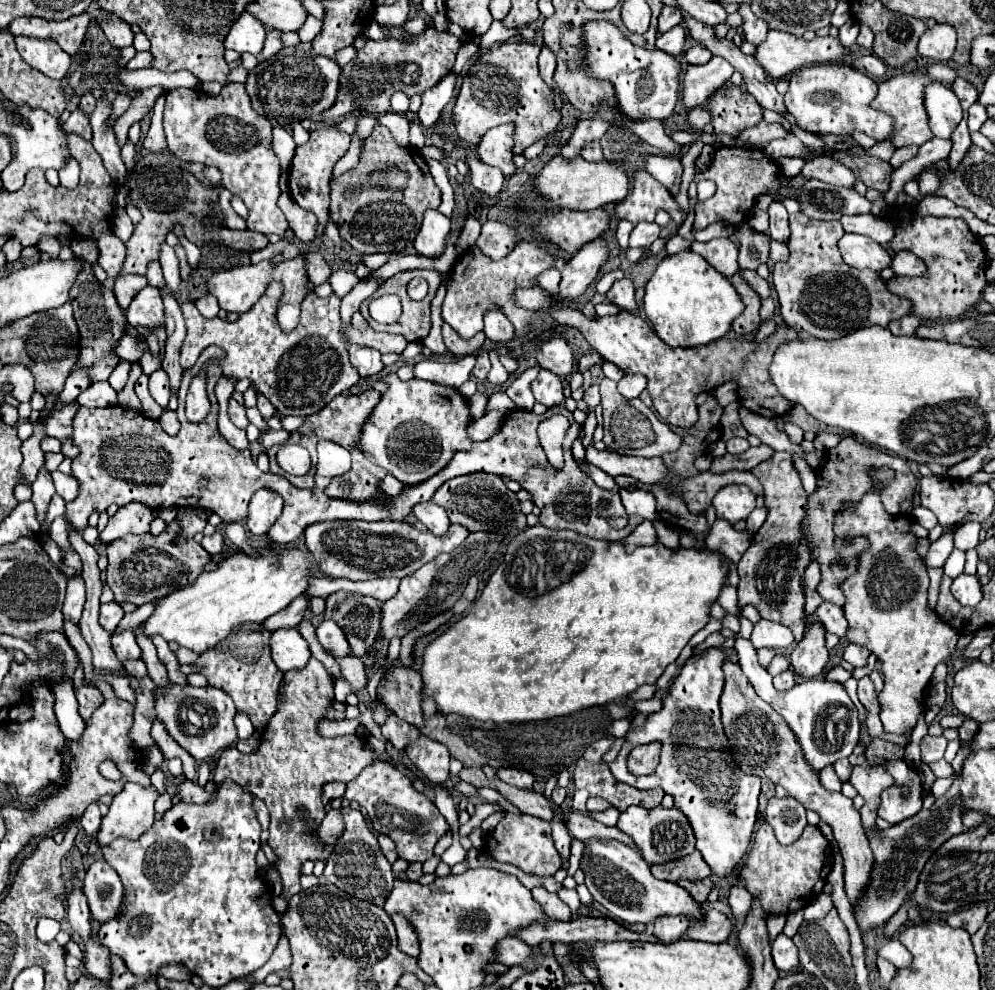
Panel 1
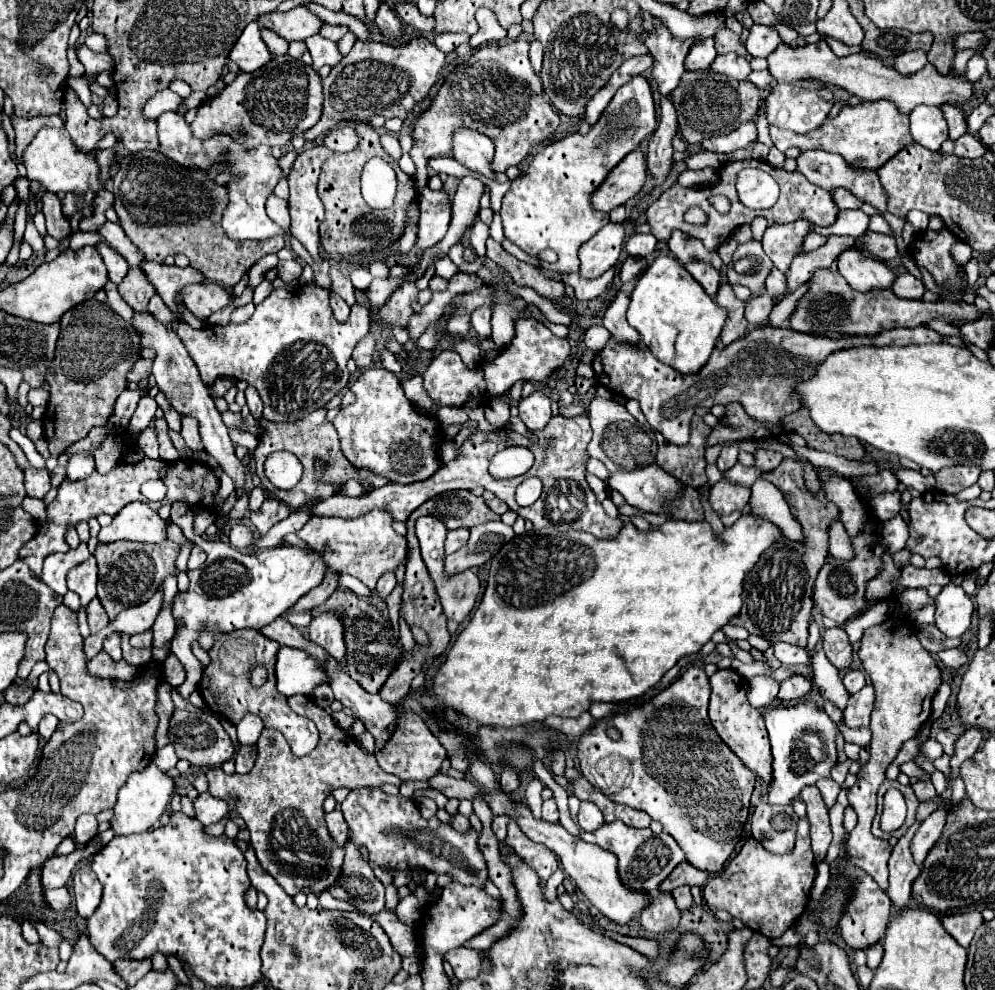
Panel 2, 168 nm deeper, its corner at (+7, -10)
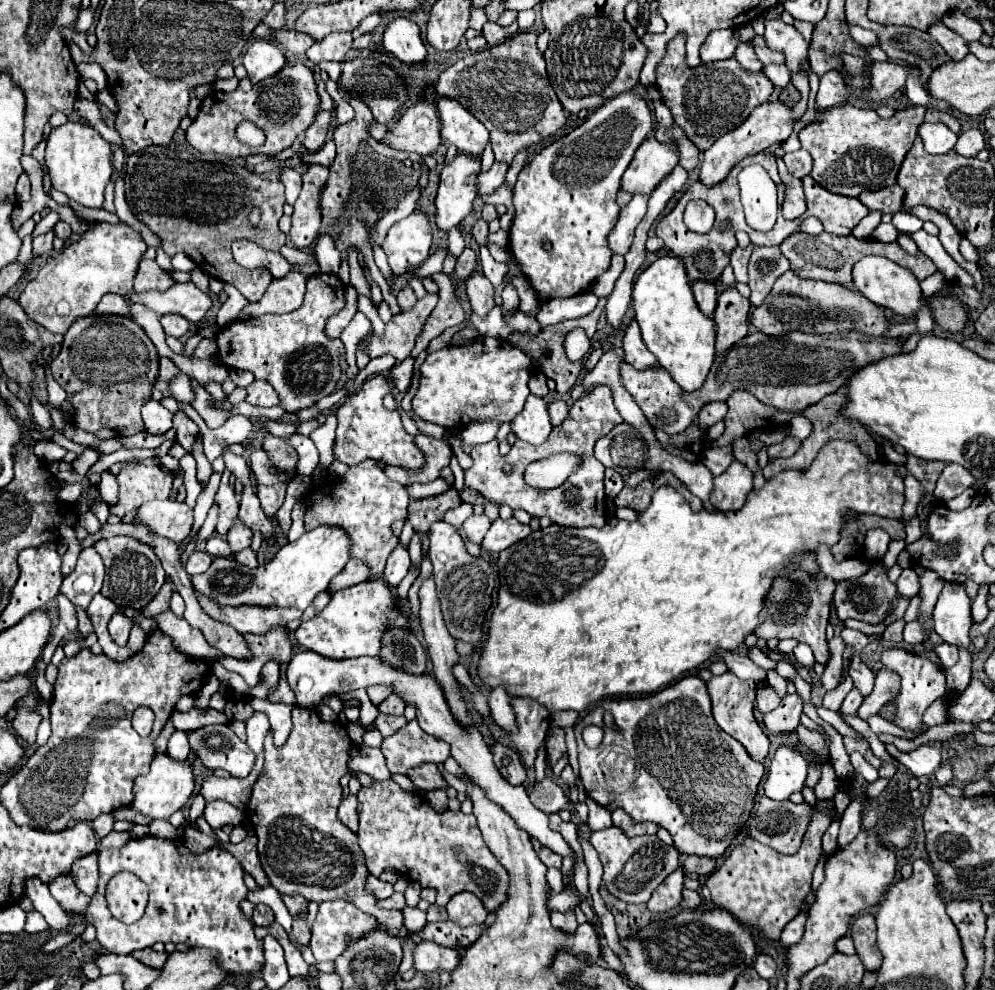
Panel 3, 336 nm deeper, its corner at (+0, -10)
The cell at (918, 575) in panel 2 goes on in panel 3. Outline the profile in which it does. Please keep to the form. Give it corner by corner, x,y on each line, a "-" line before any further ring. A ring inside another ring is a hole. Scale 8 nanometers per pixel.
904,568
902,576
900,576
898,582
896,582
896,588
898,588
898,592
900,592
904,598
916,596
918,590
920,590
920,578
918,578
918,574
916,574
912,568

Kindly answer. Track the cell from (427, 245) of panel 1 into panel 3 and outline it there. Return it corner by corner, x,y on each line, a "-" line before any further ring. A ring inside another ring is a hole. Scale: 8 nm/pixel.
458,154
452,164
446,164
440,174
436,194
436,226
442,232
456,228
472,210
474,180
480,174
480,160

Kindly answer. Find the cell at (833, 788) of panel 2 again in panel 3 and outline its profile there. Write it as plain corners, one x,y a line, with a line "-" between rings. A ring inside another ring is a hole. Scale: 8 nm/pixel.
820,800
814,806
814,812
812,812
808,830
806,830
804,840
802,840
802,846
792,856
782,856
782,854
774,852
772,848
760,844
754,838
744,838
744,842
740,846
734,846
732,852
730,852
730,856
706,880
706,886
708,886
710,894
712,894
714,904
720,906
720,908
724,908
724,910
728,910
728,912
732,912
732,916
736,916
742,924
752,926
752,928
764,932
772,940
780,940
780,934
782,934
784,926
800,912
806,896
810,894
812,872
814,872
814,866
816,866
818,856
820,856
820,850
822,850
822,836
828,830
832,818
834,818
834,800

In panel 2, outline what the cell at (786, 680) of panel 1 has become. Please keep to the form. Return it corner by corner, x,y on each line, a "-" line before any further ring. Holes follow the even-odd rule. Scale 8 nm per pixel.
755,676
749,680
747,700
753,708
765,708
773,704
779,692
779,682
775,682
771,676

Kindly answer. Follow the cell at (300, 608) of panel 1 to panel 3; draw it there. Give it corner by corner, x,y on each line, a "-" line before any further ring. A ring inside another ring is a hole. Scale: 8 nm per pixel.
350,558
348,564
344,566
344,570
330,582
328,594
334,594
334,592
338,592
338,590
344,590
344,588
348,588
348,586
352,586
352,584
364,582
366,578
368,578
368,568
366,568
362,562

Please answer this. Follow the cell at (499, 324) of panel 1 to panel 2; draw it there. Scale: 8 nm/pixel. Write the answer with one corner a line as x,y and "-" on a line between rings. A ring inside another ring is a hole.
487,304
479,306
471,314
471,326
475,328
475,332
481,338
489,338
491,336
491,306
487,306

